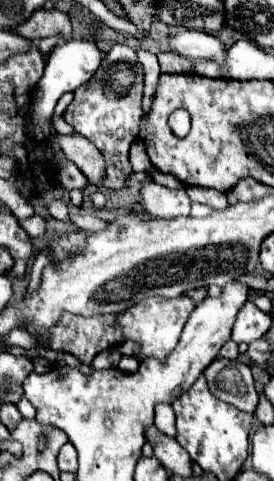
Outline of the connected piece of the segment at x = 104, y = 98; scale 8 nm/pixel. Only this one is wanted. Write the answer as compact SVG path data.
M138 57L134 61L134 65L130 65L130 63L108 63L104 59L102 59L102 63L104 65L100 67L100 71L88 83L84 83L82 87L78 87L74 91L74 99L68 105L68 109L64 113L64 119L66 119L66 123L70 123L74 127L76 133L80 133L88 141L92 141L100 149L100 153L104 155L104 159L106 159L104 187L122 189L126 177L132 173L132 167L130 167L130 161L128 161L128 149L130 149L132 141L138 137L138 125L140 125L140 117L142 117L140 101L142 101L142 89L144 89L144 73L136 65Z

